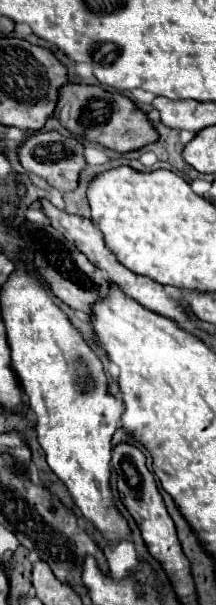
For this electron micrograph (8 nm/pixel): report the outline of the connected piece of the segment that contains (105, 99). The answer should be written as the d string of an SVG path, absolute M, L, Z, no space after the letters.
M66 83L60 87L58 93L60 93L58 105L52 115L62 123L62 127L66 127L74 135L84 137L86 141L98 143L118 153L126 153L158 139L146 113L142 113L128 97L120 93L110 93L98 85L78 85L78 83Z

